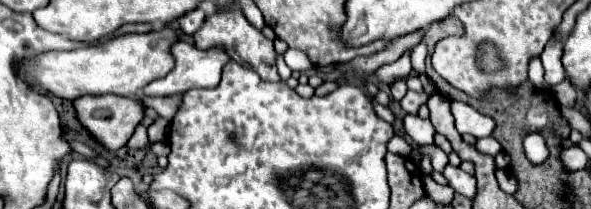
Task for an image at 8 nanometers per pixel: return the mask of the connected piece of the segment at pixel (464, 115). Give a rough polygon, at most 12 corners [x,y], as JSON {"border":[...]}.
{"border":[[450,102],[460,134],[484,138],[494,132],[494,120],[464,102]]}

